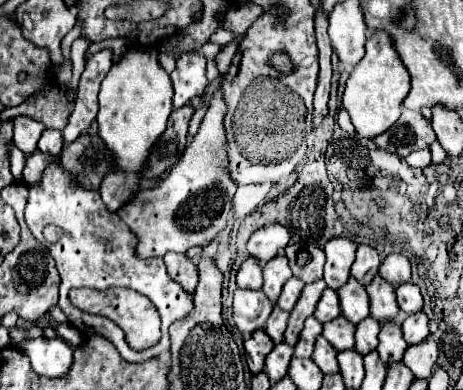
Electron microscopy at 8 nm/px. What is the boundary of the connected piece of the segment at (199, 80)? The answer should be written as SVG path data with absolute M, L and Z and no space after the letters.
M184 53L176 61L176 69L170 73L172 87L174 87L174 109L180 109L190 99L204 93L204 87L208 85L206 79L206 57Z

